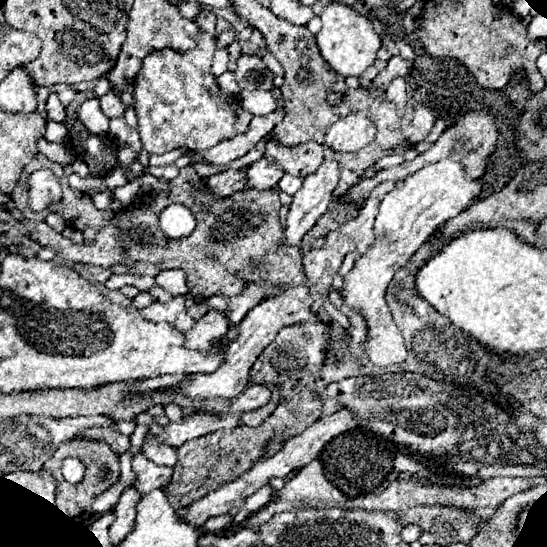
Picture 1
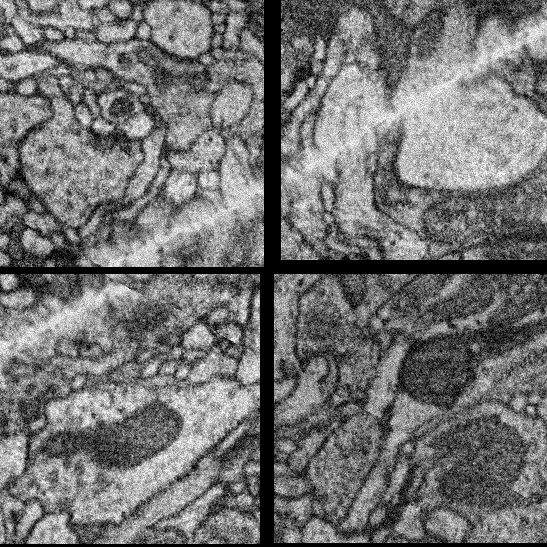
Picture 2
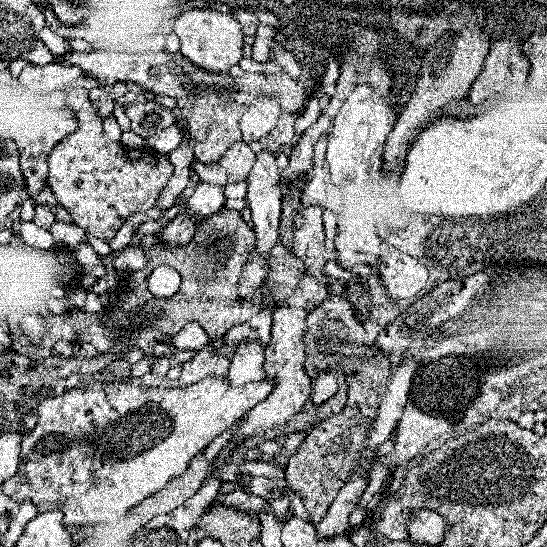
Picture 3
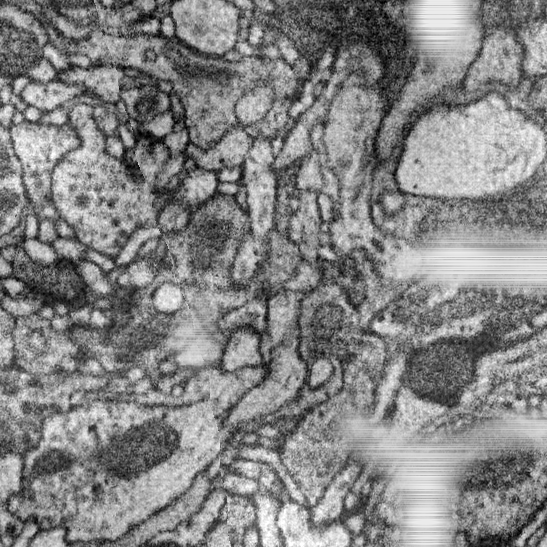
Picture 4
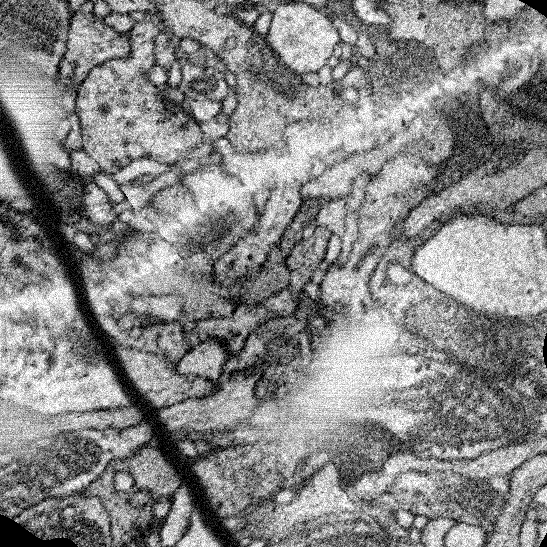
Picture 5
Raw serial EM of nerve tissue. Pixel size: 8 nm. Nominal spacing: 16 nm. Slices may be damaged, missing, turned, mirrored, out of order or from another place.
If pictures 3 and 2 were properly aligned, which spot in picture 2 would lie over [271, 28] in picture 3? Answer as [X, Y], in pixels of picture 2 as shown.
[241, 16]

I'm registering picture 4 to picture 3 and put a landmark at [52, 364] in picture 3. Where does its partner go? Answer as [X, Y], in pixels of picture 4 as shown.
[56, 380]

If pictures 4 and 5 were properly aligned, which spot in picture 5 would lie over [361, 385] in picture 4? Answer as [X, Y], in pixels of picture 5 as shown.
[294, 446]

